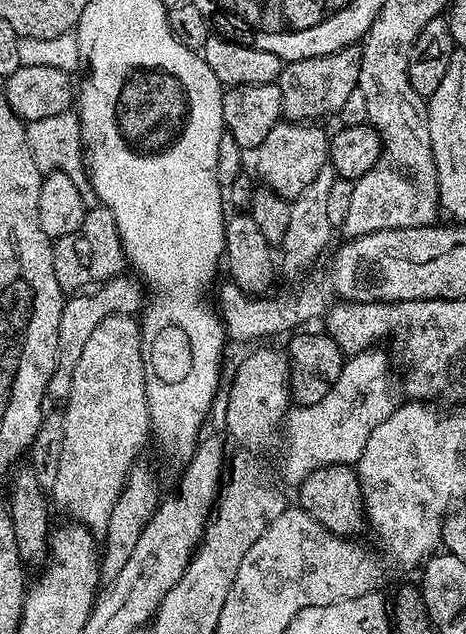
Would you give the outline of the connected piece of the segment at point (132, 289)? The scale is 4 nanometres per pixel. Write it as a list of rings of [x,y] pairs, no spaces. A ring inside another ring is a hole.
[[[121,273],[116,278],[110,278],[107,282],[100,282],[99,285],[92,286],[82,292],[72,293],[64,301],[61,324],[57,328],[60,355],[56,361],[53,376],[47,385],[48,395],[52,399],[54,397],[59,398],[59,400],[66,399],[68,392],[71,391],[75,361],[79,359],[81,352],[85,349],[85,340],[89,340],[89,336],[93,336],[93,328],[97,328],[97,324],[101,324],[101,320],[114,314],[135,316],[142,311],[145,305],[144,287],[138,277],[127,277],[126,273]]]

